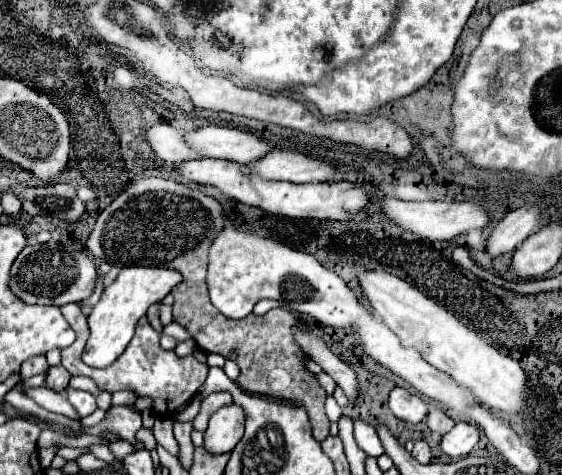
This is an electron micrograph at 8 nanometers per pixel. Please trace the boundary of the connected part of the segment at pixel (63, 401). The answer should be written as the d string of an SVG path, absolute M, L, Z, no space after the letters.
M34 387L34 389L28 389L24 391L28 397L32 397L40 407L44 407L46 411L52 411L52 413L58 413L58 415L64 415L68 419L76 419L80 421L80 415L74 411L74 407L70 405L70 401L66 399L64 393L54 393L52 389L46 389L46 387Z

